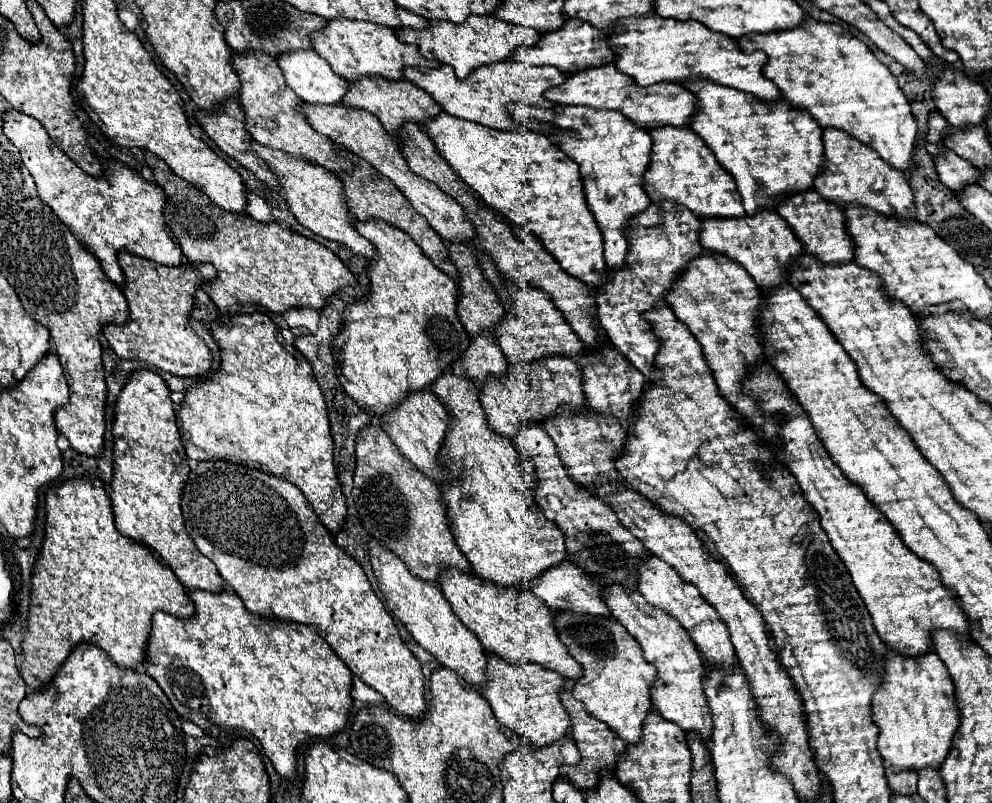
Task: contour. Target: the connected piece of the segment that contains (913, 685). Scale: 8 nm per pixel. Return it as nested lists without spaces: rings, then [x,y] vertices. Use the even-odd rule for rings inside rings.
[[[890,652],[886,660],[886,678],[872,698],[872,712],[880,728],[878,752],[888,766],[914,772],[928,766],[940,770],[960,726],[960,712],[946,664],[934,652],[920,658],[906,658]]]

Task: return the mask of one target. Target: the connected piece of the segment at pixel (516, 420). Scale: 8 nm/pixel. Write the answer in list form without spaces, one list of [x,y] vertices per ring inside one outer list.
[[[548,356],[542,358],[540,364],[516,366],[516,370],[510,372],[506,380],[488,380],[484,384],[484,392],[480,392],[480,402],[490,428],[496,434],[514,440],[526,420],[542,424],[544,416],[554,416],[554,412],[562,406],[568,406],[572,412],[580,412],[580,406],[584,406],[586,402],[582,388],[582,372],[572,360]]]

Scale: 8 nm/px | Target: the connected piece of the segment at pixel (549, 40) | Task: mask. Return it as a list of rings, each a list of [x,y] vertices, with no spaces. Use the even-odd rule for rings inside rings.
[[[568,18],[568,24],[564,24],[564,28],[556,30],[556,32],[546,32],[538,40],[538,44],[534,44],[534,46],[520,46],[520,48],[516,48],[512,58],[518,60],[518,62],[534,64],[534,66],[554,66],[562,74],[572,76],[576,72],[614,62],[616,54],[612,52],[612,48],[608,46],[606,40],[608,40],[608,36],[604,32],[600,32],[598,28],[592,28],[590,24],[584,24],[584,20]]]

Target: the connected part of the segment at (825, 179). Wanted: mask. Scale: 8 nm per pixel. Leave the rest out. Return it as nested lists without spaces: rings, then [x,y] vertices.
[[[826,128],[824,130],[824,172],[814,180],[814,190],[828,202],[844,208],[850,204],[858,204],[870,210],[880,212],[888,218],[912,218],[914,200],[908,180],[902,172],[890,168],[874,150],[856,142],[850,134]]]

